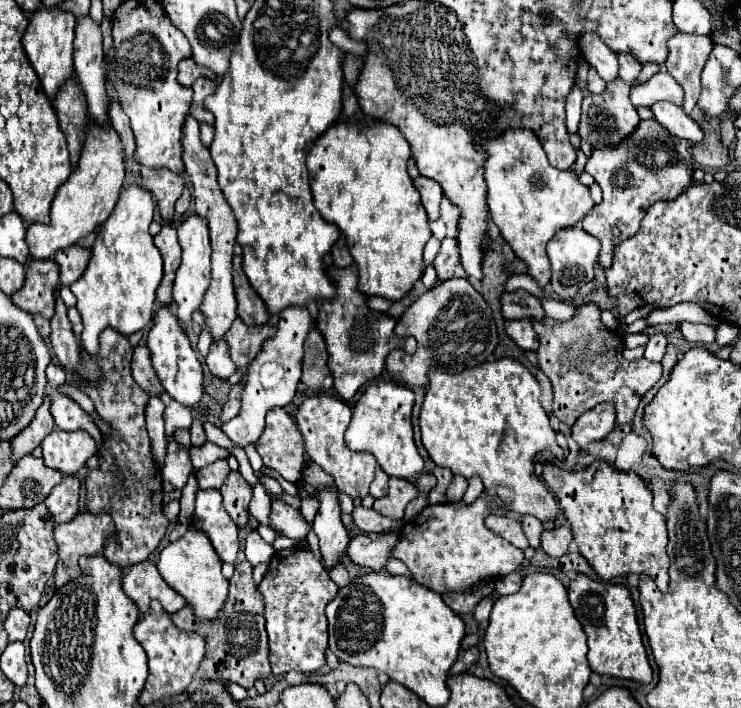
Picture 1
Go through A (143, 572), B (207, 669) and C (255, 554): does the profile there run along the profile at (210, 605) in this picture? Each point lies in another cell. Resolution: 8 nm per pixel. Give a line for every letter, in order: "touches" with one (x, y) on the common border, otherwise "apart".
A: touches (168, 584)
B: touches (218, 613)
C: apart

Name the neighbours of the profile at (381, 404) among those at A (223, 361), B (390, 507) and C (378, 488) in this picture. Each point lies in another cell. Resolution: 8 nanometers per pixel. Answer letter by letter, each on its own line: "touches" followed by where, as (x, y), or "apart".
A: apart
B: touches (401, 478)
C: touches (384, 472)

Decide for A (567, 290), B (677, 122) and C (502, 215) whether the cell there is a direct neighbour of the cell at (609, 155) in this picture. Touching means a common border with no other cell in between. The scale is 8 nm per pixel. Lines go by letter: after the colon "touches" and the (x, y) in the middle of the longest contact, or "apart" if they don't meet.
A: touches (593, 237)
B: touches (671, 133)
C: touches (586, 214)

